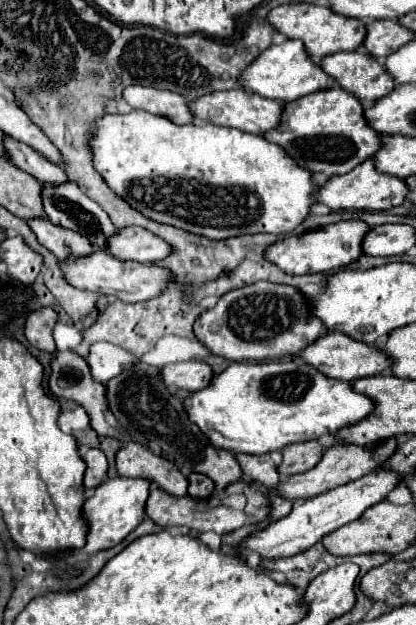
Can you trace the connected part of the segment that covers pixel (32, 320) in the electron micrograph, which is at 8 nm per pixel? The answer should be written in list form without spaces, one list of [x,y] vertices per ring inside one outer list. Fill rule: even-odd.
[[[41,308],[29,314],[25,324],[25,338],[31,346],[55,352],[55,340],[53,340],[53,326],[57,324],[57,312],[53,308]]]

